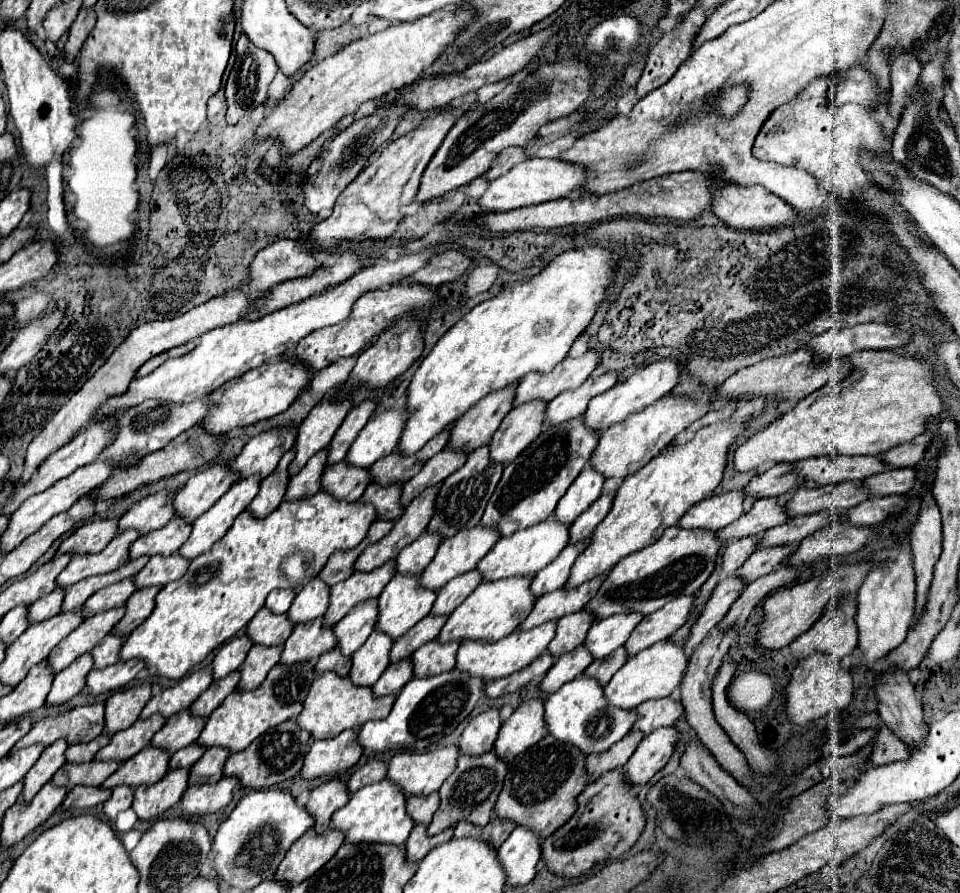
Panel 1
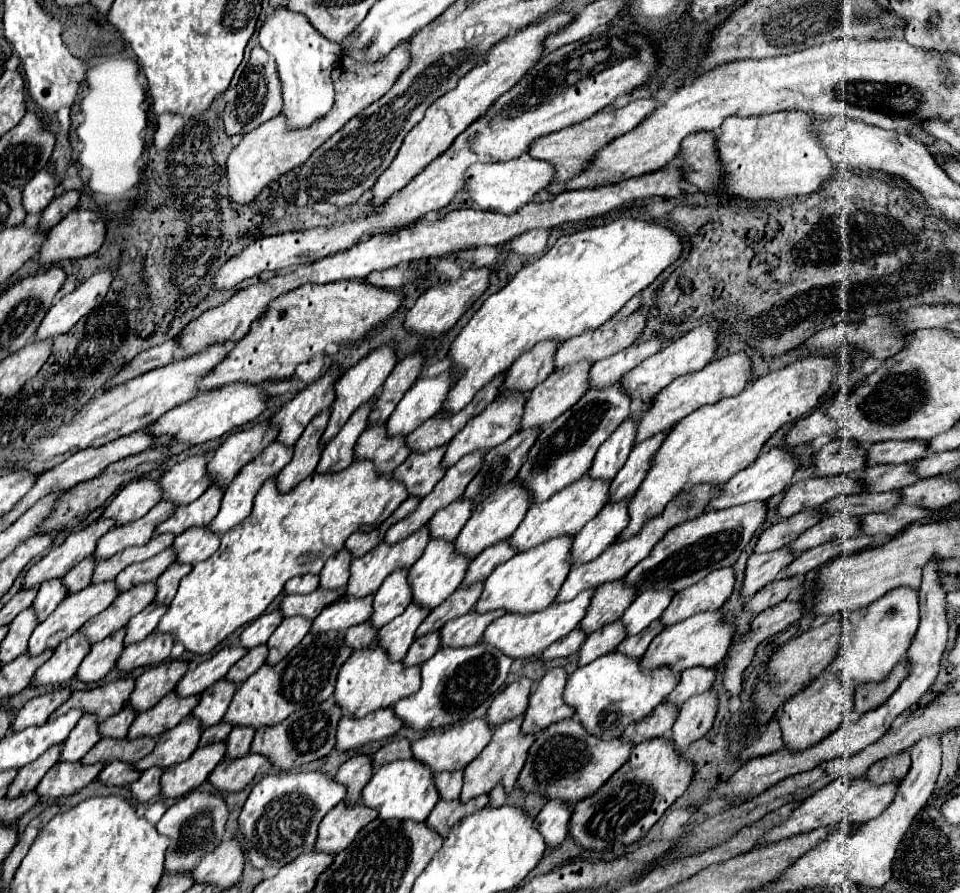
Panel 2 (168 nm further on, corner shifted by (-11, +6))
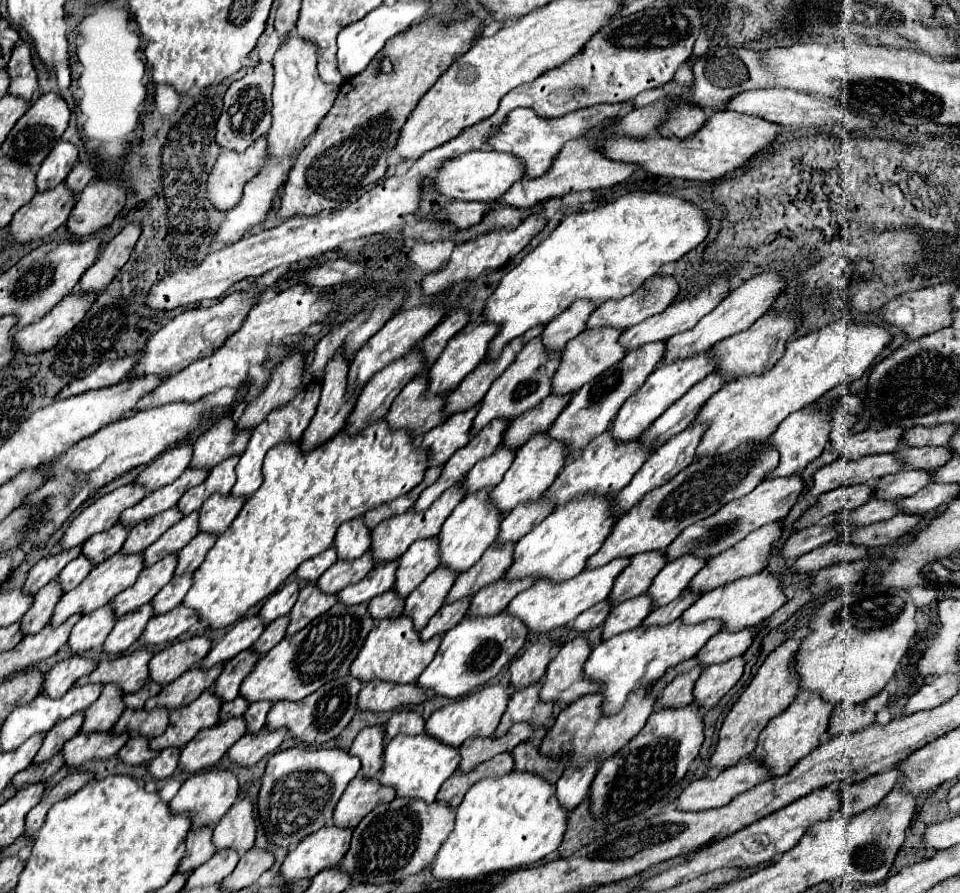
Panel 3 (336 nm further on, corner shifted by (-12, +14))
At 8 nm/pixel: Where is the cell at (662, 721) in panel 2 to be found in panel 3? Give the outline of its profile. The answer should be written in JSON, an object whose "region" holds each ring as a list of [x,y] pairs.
{"region":[[[696,657],[682,661],[682,665],[672,667],[664,679],[670,679],[666,683],[666,687],[662,689],[662,695],[658,697],[656,705],[658,707],[682,707],[694,701],[692,689],[694,689],[694,681],[700,677],[702,669],[700,669],[700,661],[696,661]]]}

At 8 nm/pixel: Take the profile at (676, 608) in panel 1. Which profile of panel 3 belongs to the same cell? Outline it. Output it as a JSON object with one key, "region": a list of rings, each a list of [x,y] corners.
{"region":[[[776,521],[776,523],[768,523],[760,529],[756,529],[754,533],[750,533],[746,539],[742,539],[740,543],[736,543],[734,547],[726,549],[724,553],[712,557],[706,567],[702,571],[698,571],[698,575],[690,581],[690,589],[698,589],[700,593],[708,593],[710,589],[716,589],[720,585],[726,585],[726,583],[732,583],[740,577],[746,577],[746,575],[754,575],[754,573],[760,573],[766,565],[768,565],[768,559],[770,559],[770,553],[772,553],[772,547],[774,543],[782,537],[782,523]]]}

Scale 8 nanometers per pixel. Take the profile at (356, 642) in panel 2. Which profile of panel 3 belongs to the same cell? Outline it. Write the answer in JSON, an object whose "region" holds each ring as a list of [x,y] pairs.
{"region":[[[394,589],[370,601],[370,615],[374,617],[374,621],[386,619],[386,617],[400,617],[402,609],[404,609],[404,599],[396,597]]]}

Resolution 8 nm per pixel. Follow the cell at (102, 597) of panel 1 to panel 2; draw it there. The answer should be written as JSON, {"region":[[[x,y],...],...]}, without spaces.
{"region":[[[173,549],[161,551],[159,555],[143,561],[143,563],[135,563],[135,565],[129,565],[127,569],[123,569],[115,579],[115,585],[117,585],[119,593],[123,593],[123,591],[127,591],[135,585],[149,583],[149,581],[157,579],[171,565],[171,561],[175,559],[175,553],[171,553],[171,551]]]}

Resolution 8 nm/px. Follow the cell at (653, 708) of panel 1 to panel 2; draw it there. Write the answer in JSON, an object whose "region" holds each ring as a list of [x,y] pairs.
{"region":[[[701,667],[687,669],[687,671],[683,671],[675,691],[667,697],[667,703],[681,707],[689,697],[709,691],[713,681],[715,681],[715,669],[701,669]]]}

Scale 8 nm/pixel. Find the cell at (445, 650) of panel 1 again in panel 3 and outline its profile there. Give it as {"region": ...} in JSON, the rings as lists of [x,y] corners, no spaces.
{"region":[[[524,577],[524,581],[508,581],[508,579],[498,579],[492,585],[486,585],[480,589],[470,603],[468,617],[472,615],[496,615],[508,607],[508,603],[524,589],[528,589],[536,579],[534,577]]]}

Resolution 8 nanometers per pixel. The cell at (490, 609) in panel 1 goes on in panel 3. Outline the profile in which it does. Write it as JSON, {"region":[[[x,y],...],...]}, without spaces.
{"region":[[[580,497],[582,501],[572,501],[572,505],[564,505],[564,509],[554,509],[540,525],[536,525],[530,533],[526,533],[514,551],[514,563],[504,575],[506,579],[516,577],[548,577],[556,583],[566,581],[578,575],[588,557],[600,549],[604,537],[612,533],[612,525],[616,517],[612,515],[614,497]]]}

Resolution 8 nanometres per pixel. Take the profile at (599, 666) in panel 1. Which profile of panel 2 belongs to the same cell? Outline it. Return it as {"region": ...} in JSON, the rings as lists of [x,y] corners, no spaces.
{"region":[[[653,621],[641,635],[627,637],[615,651],[617,651],[617,653],[623,653],[623,655],[627,655],[627,657],[631,657],[631,659],[639,659],[639,657],[647,651],[647,647],[649,647],[649,643],[653,641],[653,637],[659,635],[661,631],[663,631],[663,625],[661,625],[659,621]]]}

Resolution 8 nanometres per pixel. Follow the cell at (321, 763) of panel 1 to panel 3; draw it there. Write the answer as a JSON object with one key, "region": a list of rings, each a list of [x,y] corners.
{"region":[[[370,681],[360,691],[358,709],[360,711],[394,711],[394,709],[418,705],[422,701],[426,701],[426,693],[416,683],[392,685],[386,681]]]}

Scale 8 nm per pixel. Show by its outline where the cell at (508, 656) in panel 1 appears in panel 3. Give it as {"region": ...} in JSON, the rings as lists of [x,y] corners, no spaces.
{"region":[[[612,561],[612,565],[602,565],[600,569],[584,569],[582,573],[560,585],[552,585],[552,581],[536,581],[530,589],[522,591],[516,599],[512,599],[506,611],[512,615],[516,613],[516,617],[520,617],[532,633],[550,633],[552,629],[574,621],[588,607],[608,599],[616,577],[626,569],[628,563],[630,561]]]}

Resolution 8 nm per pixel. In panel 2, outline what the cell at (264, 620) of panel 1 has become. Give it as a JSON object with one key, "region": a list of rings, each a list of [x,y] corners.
{"region":[[[317,589],[309,595],[285,595],[279,605],[279,611],[283,613],[283,617],[305,617],[305,619],[313,621],[325,605],[331,605],[343,593],[345,593],[345,589],[341,589],[339,593]]]}

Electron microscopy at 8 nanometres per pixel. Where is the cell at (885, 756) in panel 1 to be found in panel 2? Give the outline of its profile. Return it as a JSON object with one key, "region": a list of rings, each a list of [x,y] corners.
{"region":[[[901,751],[899,755],[885,757],[869,767],[867,779],[873,783],[885,783],[887,779],[903,779],[911,767],[911,755],[907,751]]]}

